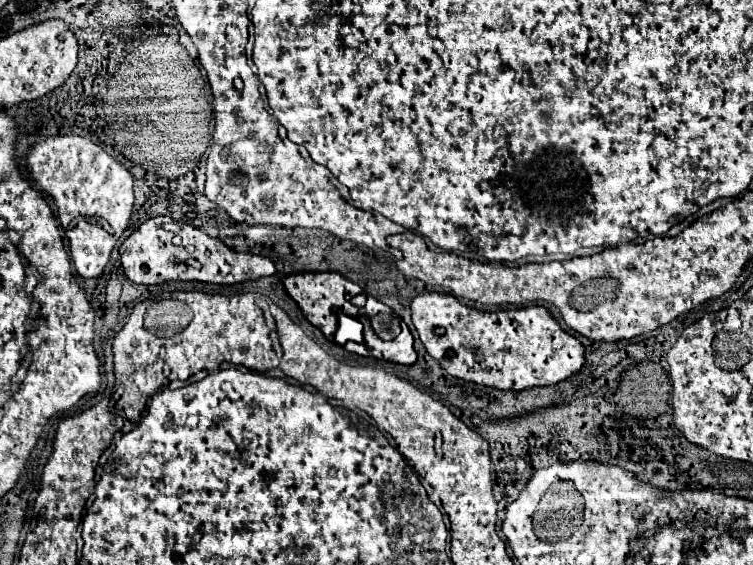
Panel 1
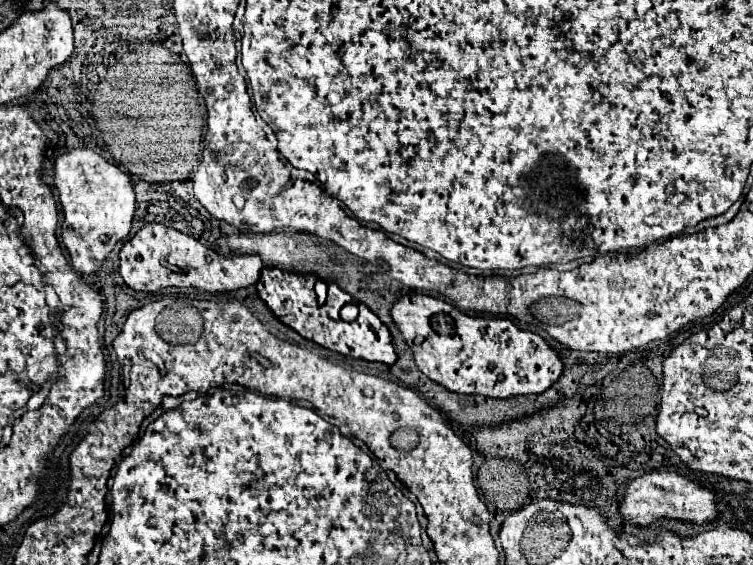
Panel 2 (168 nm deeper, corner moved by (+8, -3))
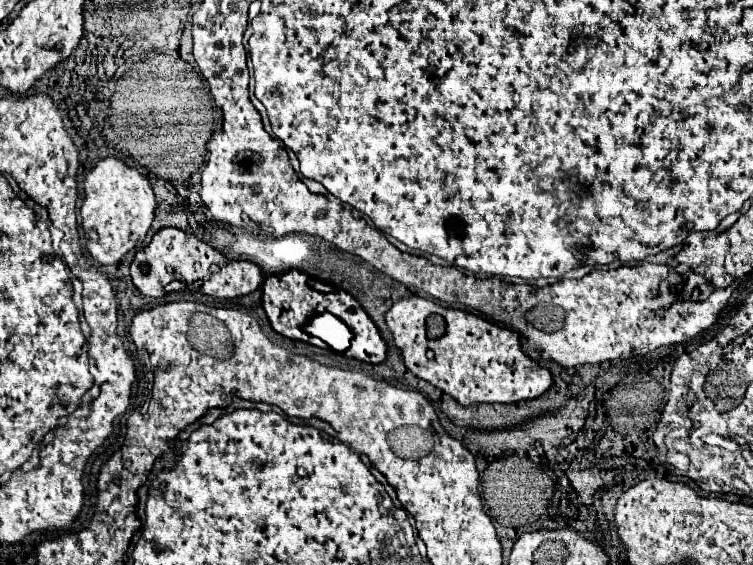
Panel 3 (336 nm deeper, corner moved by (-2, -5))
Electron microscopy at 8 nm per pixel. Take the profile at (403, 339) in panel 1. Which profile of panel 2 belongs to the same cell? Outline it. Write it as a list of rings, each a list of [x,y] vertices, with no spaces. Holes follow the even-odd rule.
[[[265,268],[257,282],[257,292],[259,292],[259,298],[267,304],[267,308],[277,316],[277,320],[293,328],[303,338],[309,338],[317,342],[319,346],[333,352],[341,352],[345,356],[359,356],[361,352],[361,360],[395,364],[397,354],[393,350],[391,334],[387,326],[379,318],[365,318],[365,314],[373,314],[373,312],[369,312],[369,308],[365,308],[363,304],[359,304],[359,318],[355,322],[343,322],[339,318],[339,310],[345,304],[355,302],[355,300],[347,292],[343,292],[335,282],[331,282],[327,300],[323,306],[319,306],[317,294],[313,290],[315,282],[317,282],[317,276],[313,274],[293,274],[279,268]]]

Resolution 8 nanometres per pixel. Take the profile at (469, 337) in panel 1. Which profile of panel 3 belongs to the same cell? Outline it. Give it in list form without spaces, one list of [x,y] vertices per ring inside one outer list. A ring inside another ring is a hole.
[[[413,296],[395,302],[385,320],[393,332],[395,344],[403,350],[407,368],[415,376],[453,396],[461,406],[481,402],[509,404],[519,400],[533,400],[547,392],[553,384],[551,370],[523,352],[517,332],[499,328],[465,310],[445,308],[435,304],[433,300]],[[431,314],[441,314],[447,320],[447,332],[437,340],[427,338],[427,318]],[[427,350],[433,350],[435,356],[427,358]]]

